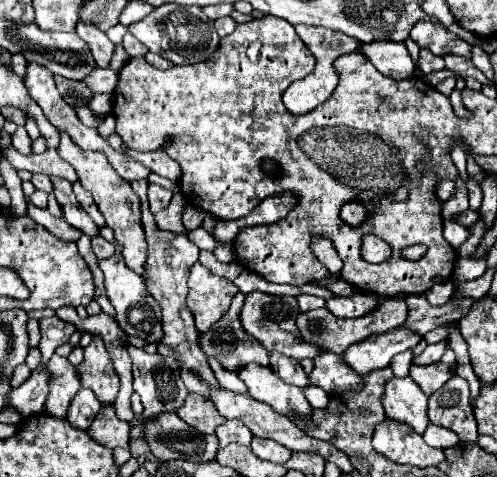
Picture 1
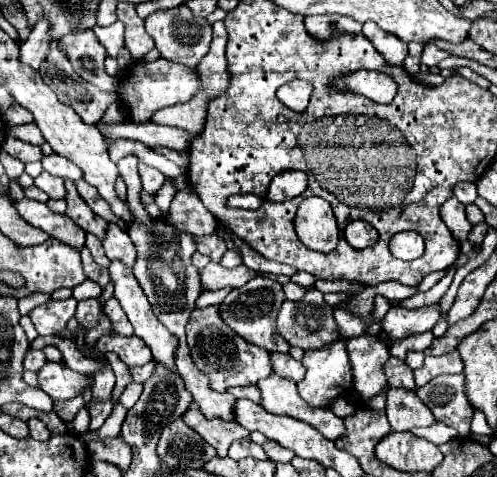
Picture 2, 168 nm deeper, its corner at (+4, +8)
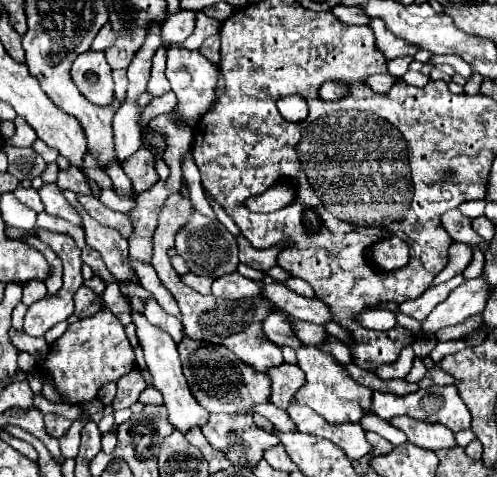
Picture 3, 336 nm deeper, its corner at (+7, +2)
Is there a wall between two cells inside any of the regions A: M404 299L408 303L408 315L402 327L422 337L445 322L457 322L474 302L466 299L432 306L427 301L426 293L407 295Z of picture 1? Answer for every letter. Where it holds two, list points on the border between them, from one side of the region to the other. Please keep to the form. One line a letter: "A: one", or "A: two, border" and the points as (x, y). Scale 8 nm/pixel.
A: one

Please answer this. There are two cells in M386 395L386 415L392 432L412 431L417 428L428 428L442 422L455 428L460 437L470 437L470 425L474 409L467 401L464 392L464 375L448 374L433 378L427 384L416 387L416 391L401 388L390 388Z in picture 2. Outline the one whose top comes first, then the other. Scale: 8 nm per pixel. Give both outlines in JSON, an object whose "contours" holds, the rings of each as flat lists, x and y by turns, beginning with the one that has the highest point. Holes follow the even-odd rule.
{"contours":[[[463,374,437,376,427,384,416,387,416,394,429,407,435,419,455,428,460,437,470,437,474,409,464,392]],[[390,388,386,395,386,415,392,432,412,431,436,424,433,413,424,405,416,391]]]}

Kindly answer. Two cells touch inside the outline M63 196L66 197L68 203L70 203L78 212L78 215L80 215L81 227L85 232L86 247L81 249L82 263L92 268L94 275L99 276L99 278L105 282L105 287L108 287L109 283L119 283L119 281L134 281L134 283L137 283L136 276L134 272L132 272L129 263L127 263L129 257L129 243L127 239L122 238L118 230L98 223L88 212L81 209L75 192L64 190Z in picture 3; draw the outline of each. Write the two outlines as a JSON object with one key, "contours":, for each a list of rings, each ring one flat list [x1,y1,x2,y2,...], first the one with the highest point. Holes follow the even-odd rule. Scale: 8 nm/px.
{"contours":[[[64,190,63,196,80,215,86,245,100,253,100,257,102,257,102,261,108,268,109,273,113,274,113,277,116,277,118,281,134,281,134,283,137,283,136,276,132,272,129,263,127,263,129,257,127,239,122,238,118,230,98,223,88,212,81,209,75,192]],[[86,245,86,247,81,249,81,260,83,264,87,264,87,266,92,268,95,276,99,276,105,282,105,287,108,287,109,283,119,283,116,277,113,277,113,274,109,273,97,250]]]}

